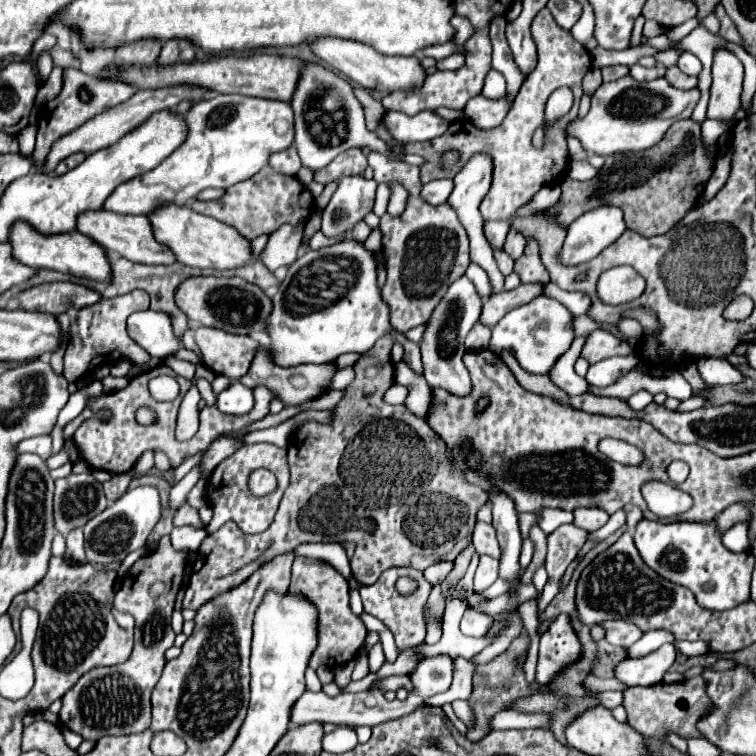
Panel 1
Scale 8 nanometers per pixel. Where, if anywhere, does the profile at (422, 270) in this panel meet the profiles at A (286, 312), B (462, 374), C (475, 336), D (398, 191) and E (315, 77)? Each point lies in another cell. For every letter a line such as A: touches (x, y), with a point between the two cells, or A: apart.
A: touches (390, 312)
B: touches (442, 297)
C: apart
D: touches (407, 200)
E: touches (388, 159)

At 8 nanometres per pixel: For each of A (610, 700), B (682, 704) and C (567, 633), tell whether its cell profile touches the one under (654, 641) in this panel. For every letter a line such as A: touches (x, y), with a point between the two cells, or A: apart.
A: apart
B: apart
C: apart

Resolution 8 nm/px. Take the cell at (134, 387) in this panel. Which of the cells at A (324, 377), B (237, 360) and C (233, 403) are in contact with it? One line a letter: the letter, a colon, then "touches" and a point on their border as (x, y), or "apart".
A: touches (267, 389)
B: apart
C: touches (237, 414)

